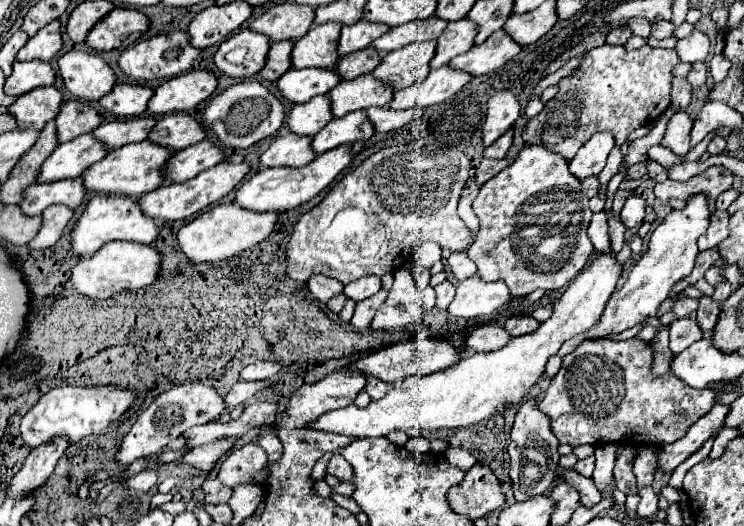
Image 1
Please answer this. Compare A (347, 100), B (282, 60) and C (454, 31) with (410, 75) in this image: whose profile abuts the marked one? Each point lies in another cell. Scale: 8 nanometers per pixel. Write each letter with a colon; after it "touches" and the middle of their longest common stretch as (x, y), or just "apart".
A: touches (382, 83)
B: apart
C: touches (432, 55)

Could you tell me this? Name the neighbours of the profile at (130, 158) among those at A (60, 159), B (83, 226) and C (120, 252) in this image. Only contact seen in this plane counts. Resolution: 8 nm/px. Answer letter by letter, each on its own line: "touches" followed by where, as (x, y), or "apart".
A: touches (94, 163)
B: touches (113, 194)
C: apart

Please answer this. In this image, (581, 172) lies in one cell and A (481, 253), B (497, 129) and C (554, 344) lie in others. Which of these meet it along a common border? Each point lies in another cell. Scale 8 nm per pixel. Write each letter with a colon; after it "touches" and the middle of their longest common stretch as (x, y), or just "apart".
A: touches (572, 173)
B: apart
C: apart

